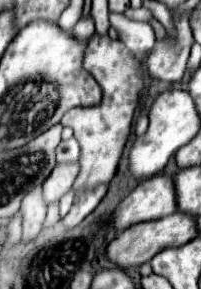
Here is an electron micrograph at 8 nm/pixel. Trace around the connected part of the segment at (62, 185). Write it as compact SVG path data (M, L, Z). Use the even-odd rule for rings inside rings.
M79 163L77 165L57 165L53 169L53 173L47 177L47 181L43 183L45 201L53 203L53 201L61 199L61 195L67 193L69 187L73 185L77 173L79 173Z

